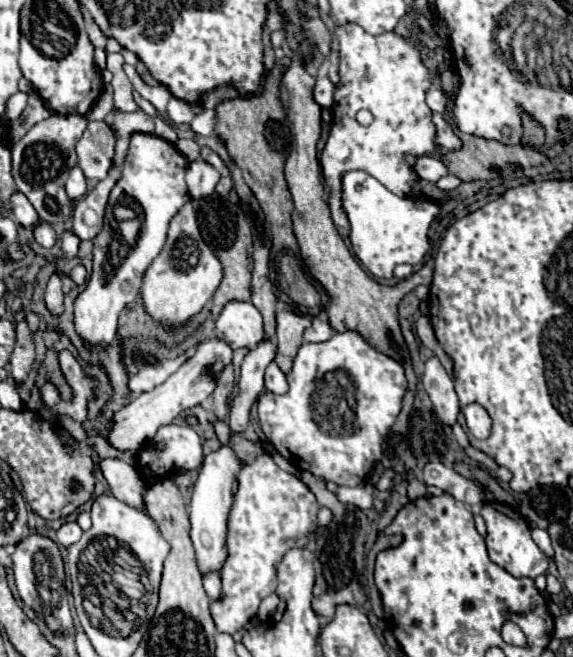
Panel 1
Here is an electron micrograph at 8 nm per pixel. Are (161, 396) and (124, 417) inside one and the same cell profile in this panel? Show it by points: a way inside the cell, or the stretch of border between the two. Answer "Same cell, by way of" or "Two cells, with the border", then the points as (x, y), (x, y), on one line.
Same cell, by way of (141, 411)

